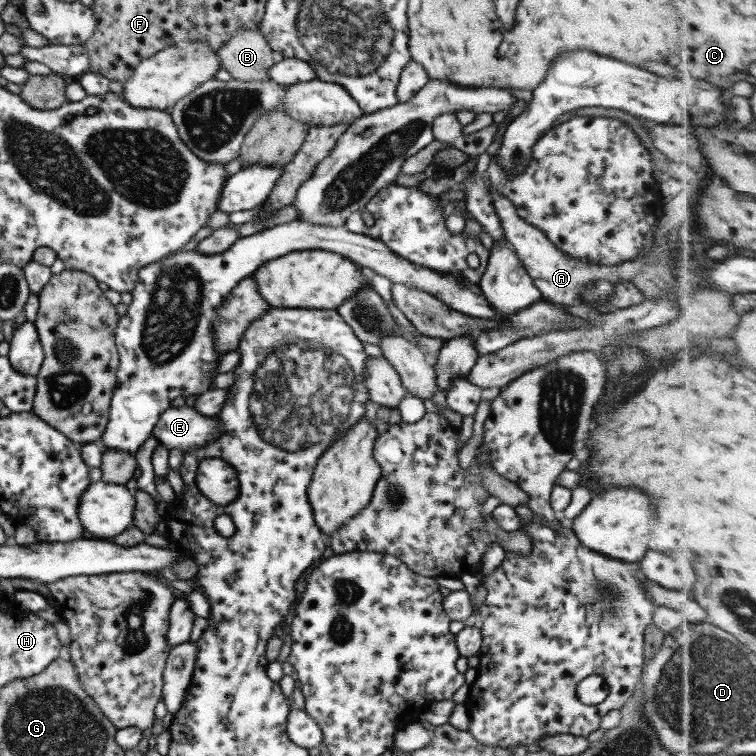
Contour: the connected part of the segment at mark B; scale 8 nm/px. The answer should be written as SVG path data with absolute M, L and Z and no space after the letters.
M237 29L237 32L224 42L221 48L217 48L215 54L220 56L223 69L227 70L233 79L245 82L269 79L267 69L277 58L259 30L245 29Z

